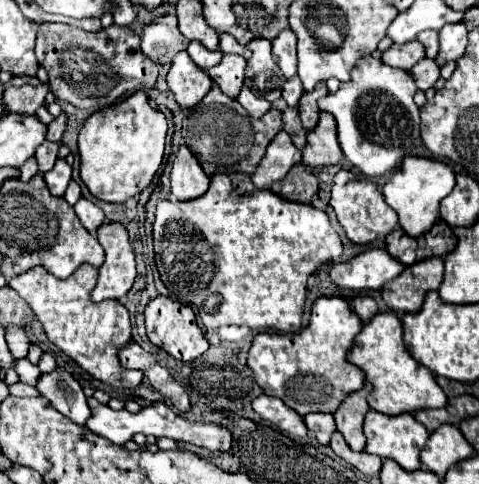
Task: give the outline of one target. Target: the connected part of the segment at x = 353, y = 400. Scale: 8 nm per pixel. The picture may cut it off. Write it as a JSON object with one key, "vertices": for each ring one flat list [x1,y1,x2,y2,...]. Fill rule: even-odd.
{"vertices":[[365,383,363,389,347,395,347,399,339,405,339,409,333,413,337,431,345,437,347,445,353,451,363,451,365,449,365,433,363,433,363,417,369,411,367,405,367,395,371,393,371,383]]}

